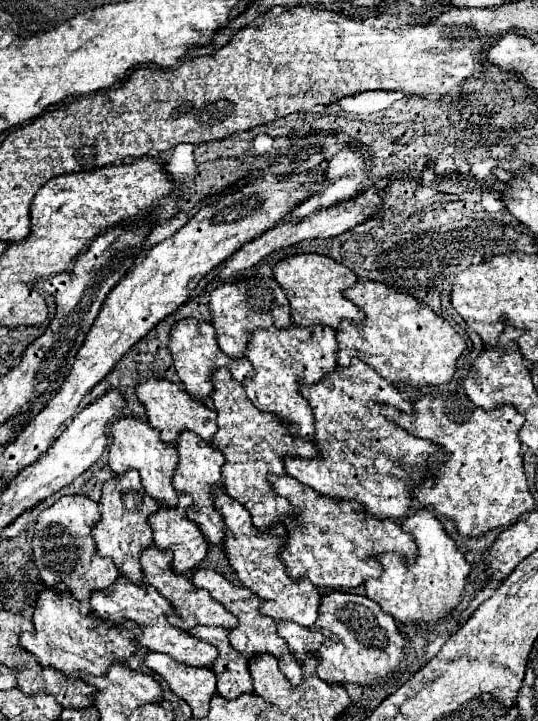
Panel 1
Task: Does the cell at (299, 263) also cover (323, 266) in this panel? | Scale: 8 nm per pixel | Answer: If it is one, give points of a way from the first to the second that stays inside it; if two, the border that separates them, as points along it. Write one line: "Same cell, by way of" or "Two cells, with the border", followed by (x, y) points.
Same cell, by way of (308, 267)

